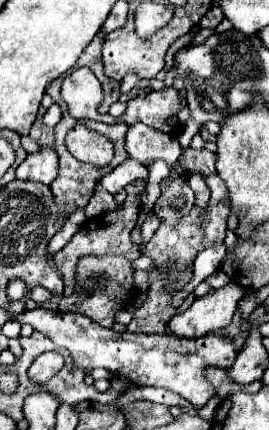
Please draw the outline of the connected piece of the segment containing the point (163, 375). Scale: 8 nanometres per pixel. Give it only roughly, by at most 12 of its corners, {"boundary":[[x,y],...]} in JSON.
{"boundary":[[22,311],[74,367],[104,367],[198,409],[204,371],[232,367],[228,337],[116,333],[82,313]]}

